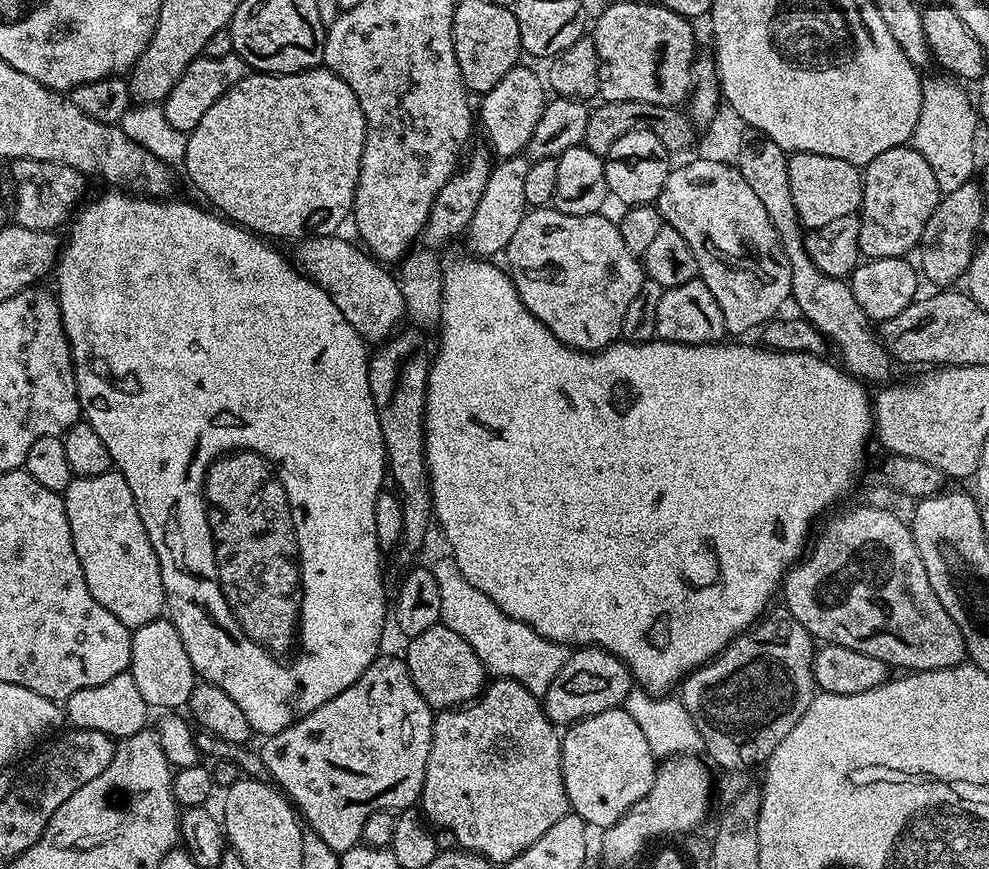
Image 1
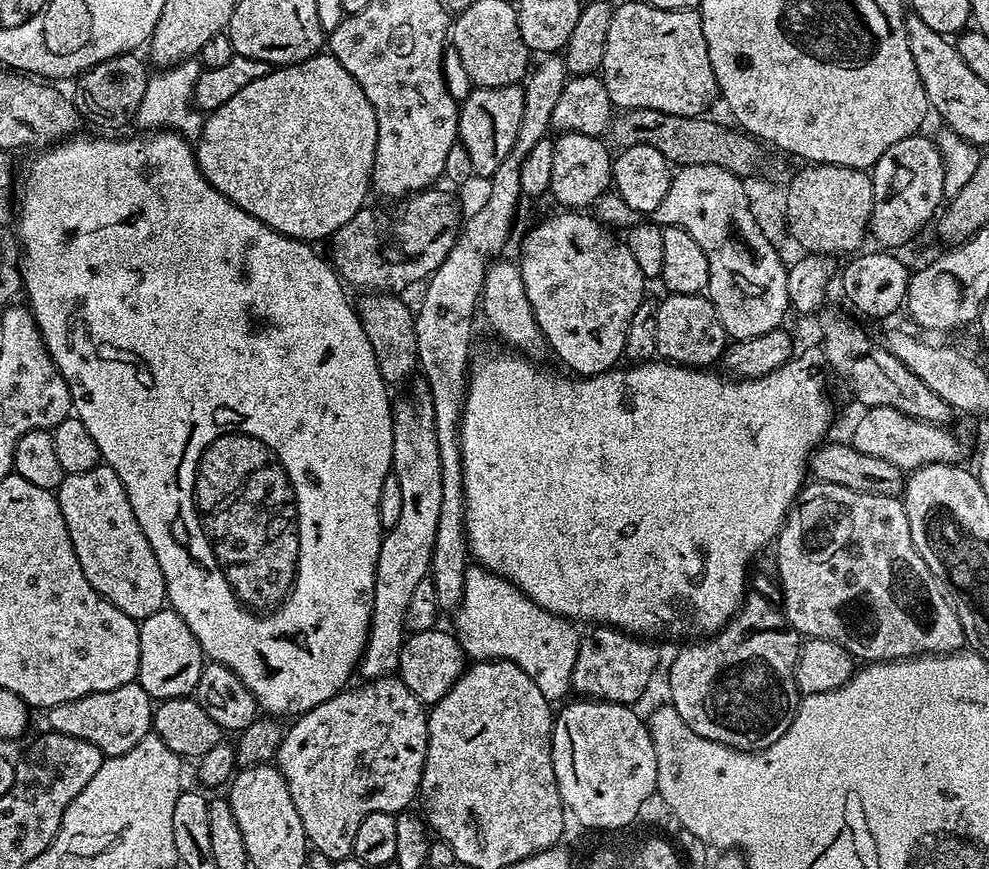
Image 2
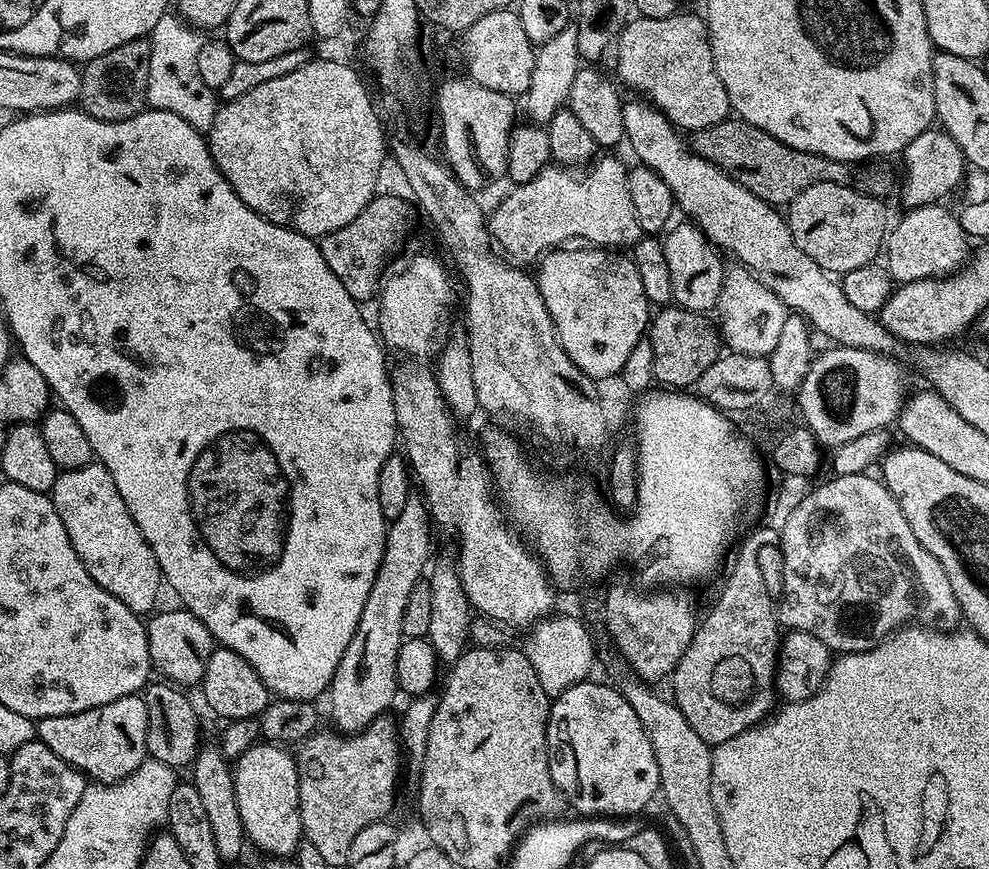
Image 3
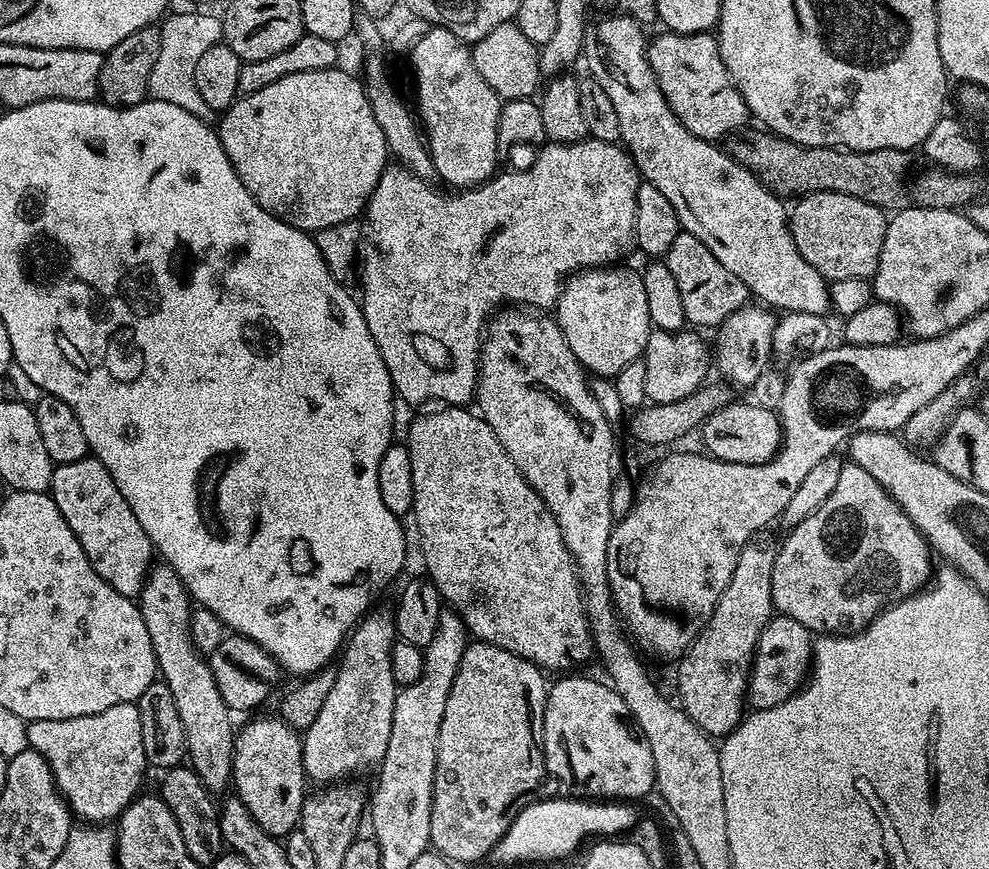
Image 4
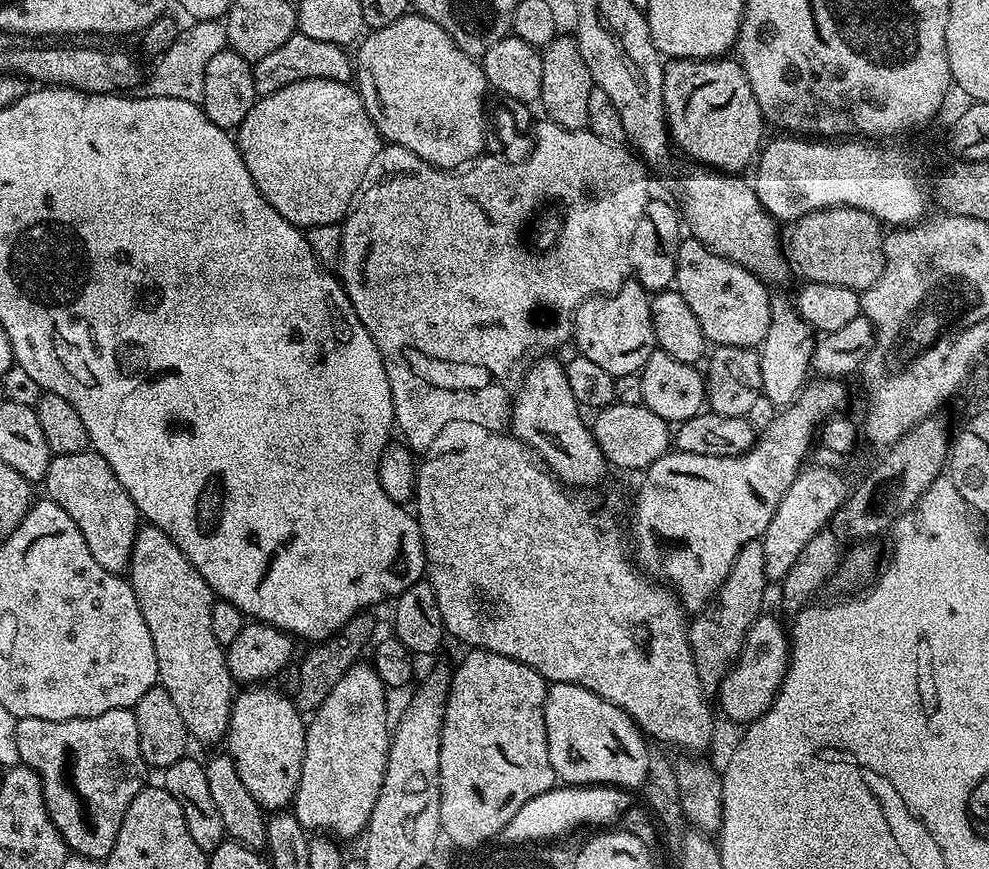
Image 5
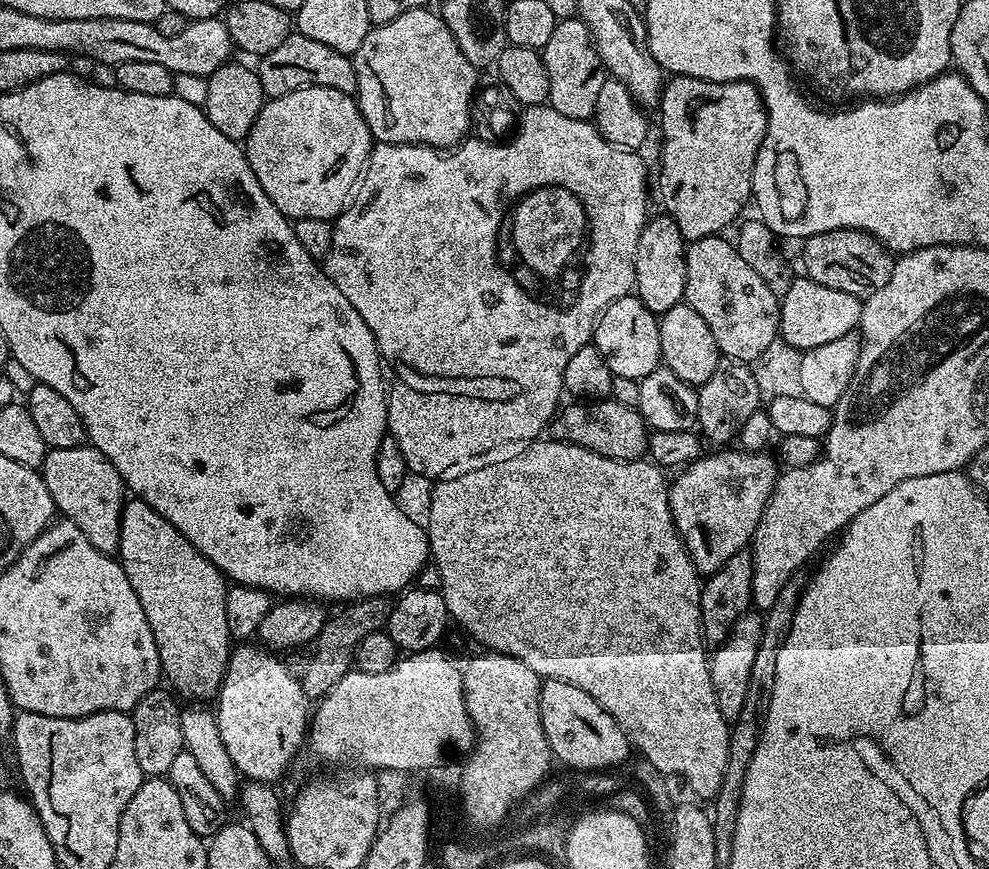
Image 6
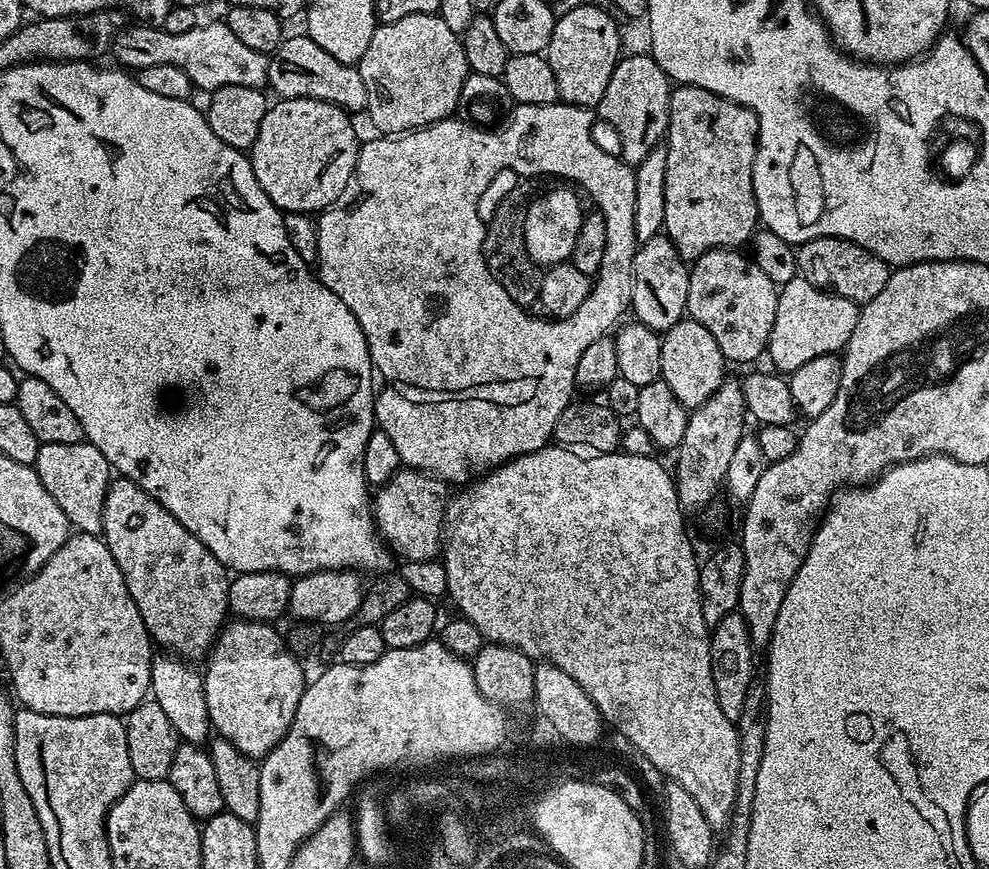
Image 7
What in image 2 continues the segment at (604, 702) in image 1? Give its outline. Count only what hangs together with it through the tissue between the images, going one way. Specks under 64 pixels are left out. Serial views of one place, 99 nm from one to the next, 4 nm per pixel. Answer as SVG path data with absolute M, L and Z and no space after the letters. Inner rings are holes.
M596 626L591 629L593 632L581 639L577 650L577 661L570 671L570 688L576 691L575 695L589 700L599 700L609 704L635 705L636 699L648 688L656 667L660 664L660 652L655 648L653 641L648 638L631 635L622 632L618 628L607 626Z

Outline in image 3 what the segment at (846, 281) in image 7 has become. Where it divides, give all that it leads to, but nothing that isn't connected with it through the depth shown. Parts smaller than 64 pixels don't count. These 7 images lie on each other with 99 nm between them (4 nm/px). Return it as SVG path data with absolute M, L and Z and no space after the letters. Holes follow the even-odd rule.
M818 182L814 186L806 186L806 190L802 190L802 194L798 194L798 198L794 198L786 205L786 219L788 221L788 229L794 238L794 242L802 250L802 254L806 254L806 258L814 258L814 262L818 262L818 266L829 274L843 274L850 270L858 270L858 266L866 266L873 263L877 259L876 255L881 255L882 249L886 244L886 237L890 231L890 219L888 220L888 212L884 209L885 201L875 196L867 196L858 190L854 190L850 186L838 186L834 182Z

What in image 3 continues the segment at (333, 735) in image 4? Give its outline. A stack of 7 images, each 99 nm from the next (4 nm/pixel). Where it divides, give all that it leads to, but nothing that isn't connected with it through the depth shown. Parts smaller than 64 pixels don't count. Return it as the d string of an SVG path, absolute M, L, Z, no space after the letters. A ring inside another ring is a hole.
M420 494L406 498L402 514L388 524L382 562L378 566L374 586L370 586L366 606L362 606L362 618L358 618L358 630L354 630L354 638L350 638L350 646L346 646L346 654L342 654L342 662L338 662L338 670L332 679L332 720L341 733L360 732L370 722L385 715L392 699L398 696L398 650L406 638L402 630L402 613L406 610L406 602L414 586L429 567L432 532L434 521Z

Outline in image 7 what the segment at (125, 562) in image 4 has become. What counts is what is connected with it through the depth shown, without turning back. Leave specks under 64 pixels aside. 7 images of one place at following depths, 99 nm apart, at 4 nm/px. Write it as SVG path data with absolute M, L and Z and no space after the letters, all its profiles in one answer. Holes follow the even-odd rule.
M87 442L41 444L34 467L42 486L50 490L50 498L54 498L54 502L62 506L69 525L76 532L100 536L104 531L104 503L108 485L114 476L102 450Z

